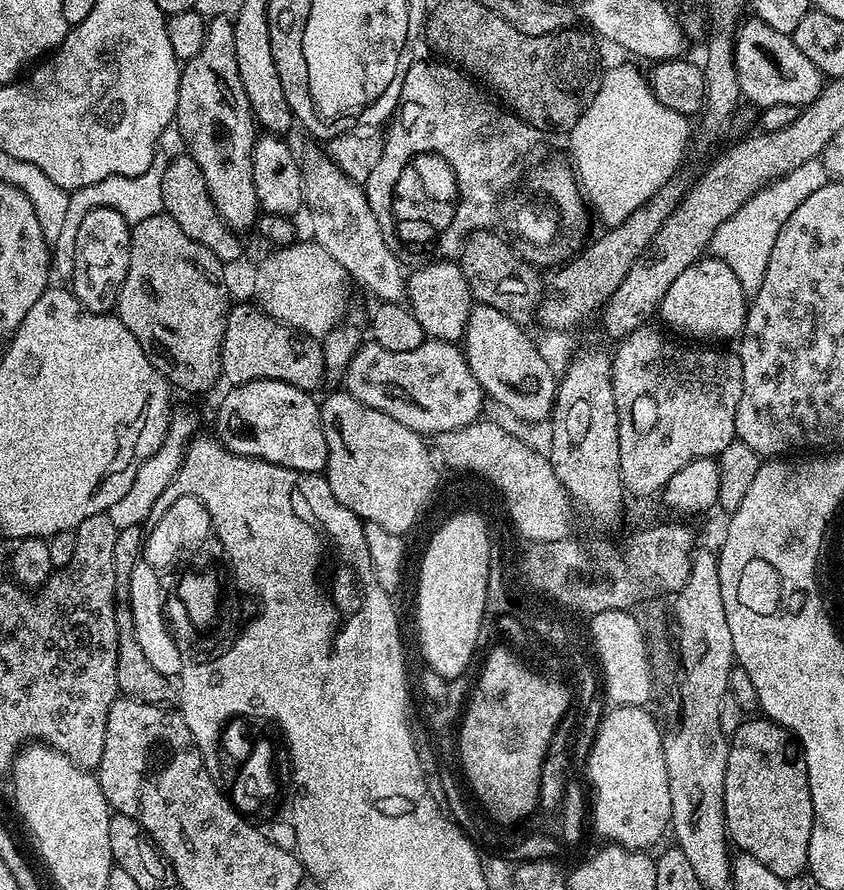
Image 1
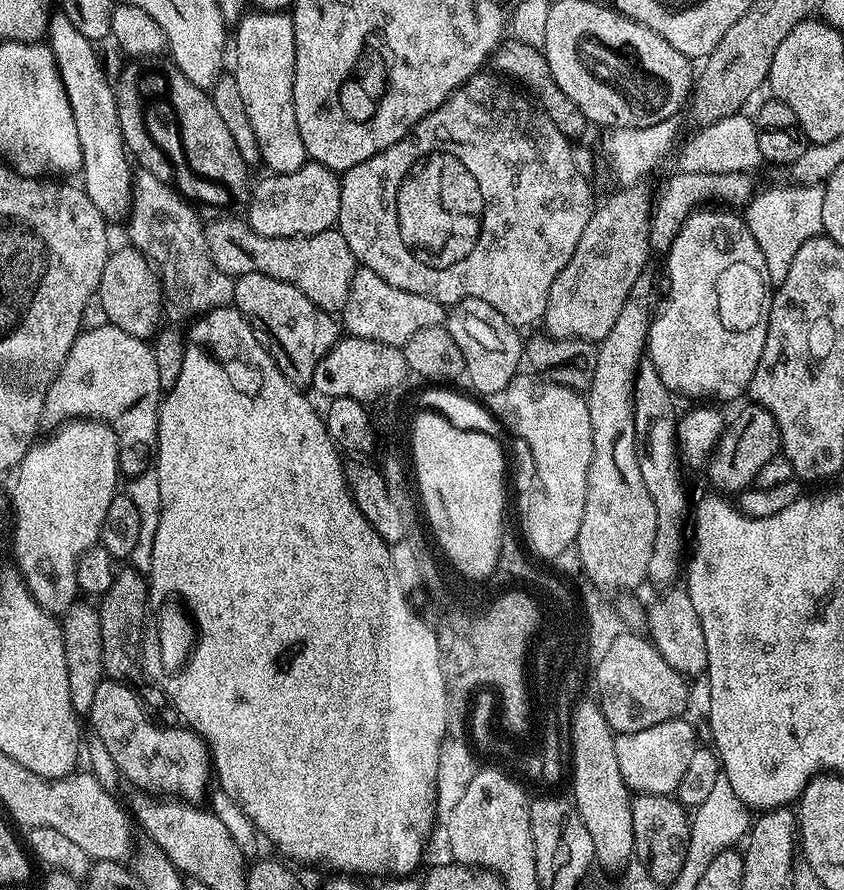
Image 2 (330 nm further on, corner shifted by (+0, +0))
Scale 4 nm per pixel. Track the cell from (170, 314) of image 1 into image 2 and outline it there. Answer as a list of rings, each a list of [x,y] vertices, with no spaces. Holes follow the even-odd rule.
[[[135,246],[120,248],[109,255],[102,270],[98,295],[106,310],[108,323],[118,330],[126,330],[139,340],[148,340],[162,321],[162,285],[153,265]]]

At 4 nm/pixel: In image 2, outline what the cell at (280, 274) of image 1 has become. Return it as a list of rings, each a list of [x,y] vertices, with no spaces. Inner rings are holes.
[[[363,266],[357,267],[350,286],[350,294],[342,309],[342,328],[347,335],[397,346],[403,346],[410,338],[414,338],[418,330],[441,326],[445,320],[445,305],[422,294],[398,290],[398,286],[390,286],[390,282],[378,278],[374,270]]]

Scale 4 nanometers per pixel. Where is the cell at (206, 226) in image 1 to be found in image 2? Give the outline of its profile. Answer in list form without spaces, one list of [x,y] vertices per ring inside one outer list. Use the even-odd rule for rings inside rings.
[[[227,218],[209,223],[204,233],[208,239],[208,251],[214,258],[214,262],[228,276],[235,278],[242,274],[266,274],[282,282],[290,282],[290,286],[302,290],[302,294],[306,294],[306,298],[310,298],[310,302],[314,302],[324,312],[336,314],[343,309],[346,298],[350,294],[350,286],[358,267],[358,261],[356,255],[350,250],[350,246],[346,246],[346,238],[342,238],[342,234],[336,228],[328,228],[325,232],[309,236],[270,238],[253,230],[247,219]]]

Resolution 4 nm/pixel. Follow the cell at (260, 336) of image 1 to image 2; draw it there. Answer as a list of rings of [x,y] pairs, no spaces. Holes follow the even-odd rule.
[[[242,274],[235,277],[235,282],[234,307],[248,318],[260,343],[274,358],[278,370],[282,370],[292,384],[311,385],[318,362],[322,362],[324,355],[341,339],[342,328],[337,317],[310,302],[310,298],[306,298],[302,290],[290,286],[290,282],[282,282],[266,274]]]

